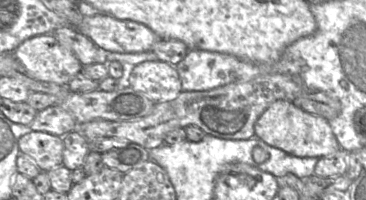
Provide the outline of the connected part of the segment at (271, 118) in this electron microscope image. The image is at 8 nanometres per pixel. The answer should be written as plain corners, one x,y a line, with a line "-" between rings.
288,100
273,102
257,119
254,128
255,135
263,142
293,156
322,158
340,150
327,119
308,113

